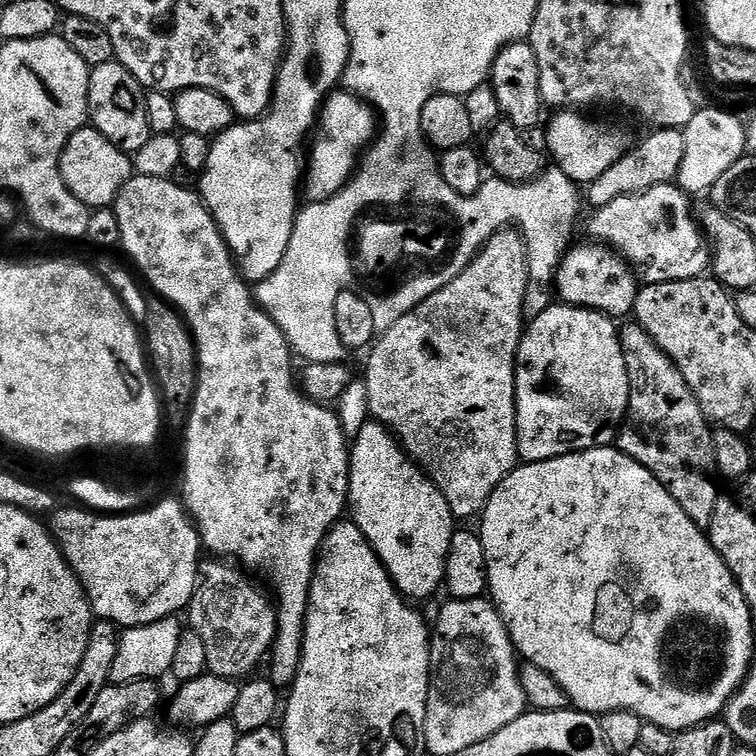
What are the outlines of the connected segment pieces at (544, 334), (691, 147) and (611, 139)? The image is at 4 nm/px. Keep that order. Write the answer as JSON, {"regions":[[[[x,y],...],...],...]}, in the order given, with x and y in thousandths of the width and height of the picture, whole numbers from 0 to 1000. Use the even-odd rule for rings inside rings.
{"regions":[[[[745,399],[731,401],[712,421],[706,421],[694,433],[688,447],[688,460],[683,466],[683,597],[689,610],[710,614],[728,606],[747,603],[755,598],[774,598],[782,593],[803,593],[816,581],[825,549],[831,545],[833,505],[828,495],[828,474],[823,468],[817,429],[808,418],[787,413],[784,407],[762,407]]],[[[927,142],[902,173],[907,201],[902,204],[893,242],[915,262],[930,254],[931,258],[940,255],[944,241],[950,241],[950,235],[955,235],[955,230],[960,230],[960,225],[966,225],[966,220],[971,220],[971,214],[980,212],[989,201],[985,160],[952,143]]],[[[741,146],[731,153],[735,155],[725,164],[724,200],[728,206],[730,200],[734,221],[742,222],[763,246],[786,241],[786,235],[807,225],[807,220],[812,220],[812,214],[817,214],[817,209],[832,198],[832,187],[820,185],[819,177],[808,175],[802,165],[776,159],[771,147]]]]}

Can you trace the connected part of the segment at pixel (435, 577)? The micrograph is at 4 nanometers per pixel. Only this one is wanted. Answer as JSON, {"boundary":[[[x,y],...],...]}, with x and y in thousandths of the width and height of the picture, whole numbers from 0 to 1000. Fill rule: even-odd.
{"boundary":[[[483,558],[479,569],[474,569],[474,574],[464,583],[460,665],[466,692],[479,701],[479,706],[497,729],[503,746],[519,766],[519,774],[530,788],[552,796],[550,794],[561,794],[577,782],[583,782],[601,702],[598,676],[590,659],[585,659],[579,643],[574,643],[574,638],[557,624],[556,615],[530,593],[528,582],[507,561]]]}

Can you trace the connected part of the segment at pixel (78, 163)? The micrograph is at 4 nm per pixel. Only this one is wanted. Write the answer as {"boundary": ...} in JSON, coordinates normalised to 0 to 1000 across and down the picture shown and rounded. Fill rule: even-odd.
{"boundary":[[[112,167],[95,179],[93,188],[87,188],[79,210],[79,229],[93,257],[98,257],[98,262],[103,262],[103,267],[112,270],[118,278],[148,275],[156,257],[177,231],[177,212],[131,172]]]}

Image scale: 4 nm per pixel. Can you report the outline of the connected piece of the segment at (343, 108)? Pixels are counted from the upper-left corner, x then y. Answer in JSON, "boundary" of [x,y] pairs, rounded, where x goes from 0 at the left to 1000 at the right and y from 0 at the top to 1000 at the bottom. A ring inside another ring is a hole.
{"boundary":[[[459,119],[440,120],[423,146],[415,184],[410,190],[410,205],[405,212],[405,231],[399,238],[399,249],[403,255],[407,253],[406,263],[413,267],[434,265],[455,249],[466,237],[478,206],[499,179],[500,155],[492,139],[483,138],[475,127],[467,127]]]}

